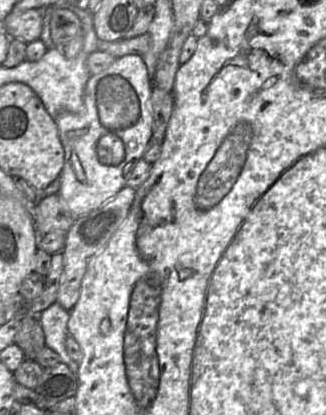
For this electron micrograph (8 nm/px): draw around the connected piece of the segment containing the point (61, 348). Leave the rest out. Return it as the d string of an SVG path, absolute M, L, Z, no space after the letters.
M54 303L39 315L39 322L45 335L45 347L54 350L69 369L77 375L79 364L68 354L66 338L69 336L68 321L70 311L64 309L59 303Z

